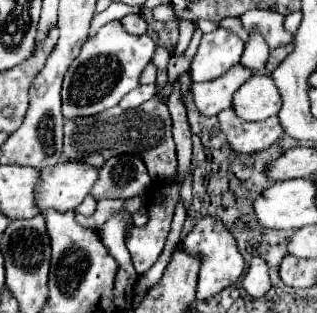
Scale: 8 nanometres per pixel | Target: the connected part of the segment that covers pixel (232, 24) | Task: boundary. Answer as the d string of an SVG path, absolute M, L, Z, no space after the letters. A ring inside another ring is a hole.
M227 17L227 19L223 19L219 25L221 25L221 27L225 27L225 29L229 29L229 31L233 31L233 33L235 33L235 35L239 35L239 39L243 39L243 41L247 41L247 39L249 39L249 33L241 27L239 19L231 19L231 17Z

